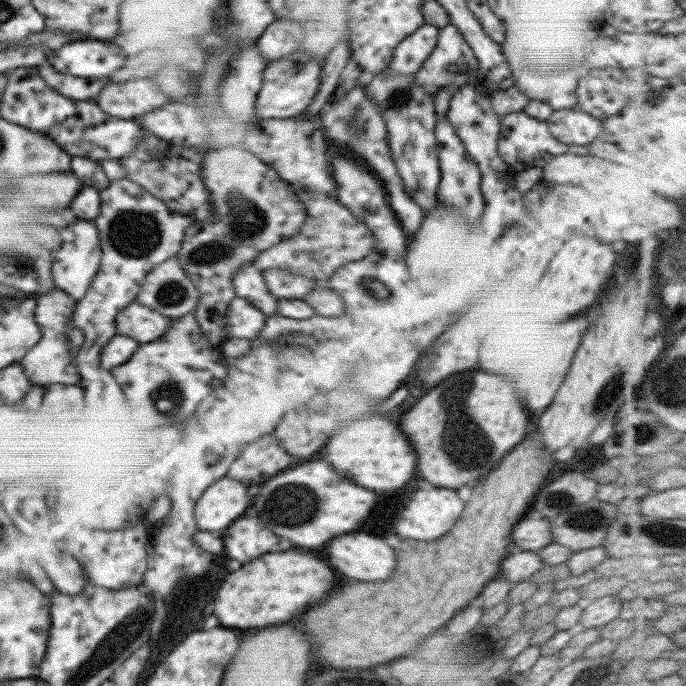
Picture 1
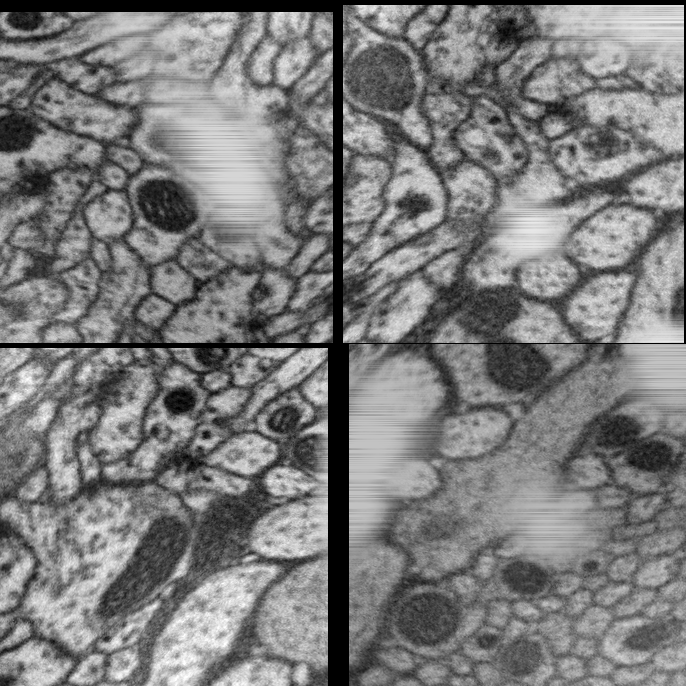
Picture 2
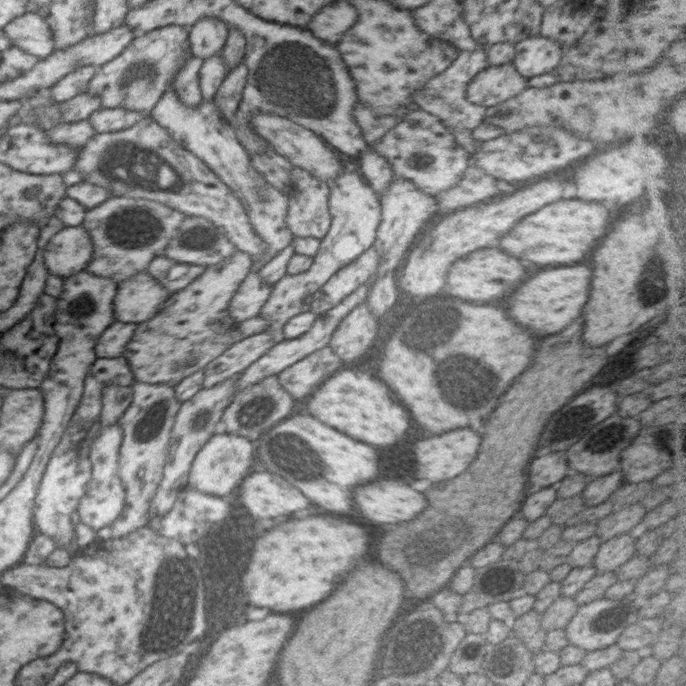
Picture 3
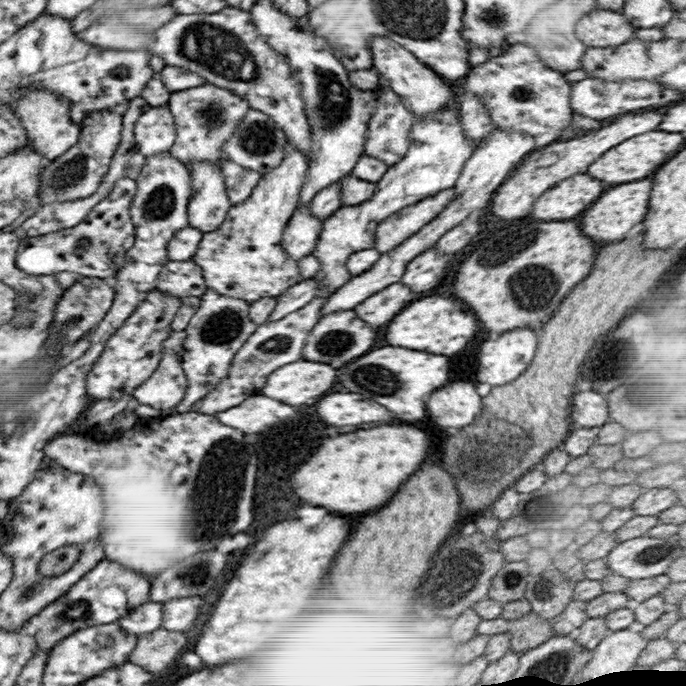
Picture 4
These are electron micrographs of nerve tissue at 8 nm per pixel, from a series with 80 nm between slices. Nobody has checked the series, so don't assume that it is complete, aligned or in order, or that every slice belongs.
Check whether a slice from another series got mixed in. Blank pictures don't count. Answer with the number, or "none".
none

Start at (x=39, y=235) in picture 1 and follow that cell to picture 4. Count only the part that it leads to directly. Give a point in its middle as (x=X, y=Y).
(x=154, y=133)

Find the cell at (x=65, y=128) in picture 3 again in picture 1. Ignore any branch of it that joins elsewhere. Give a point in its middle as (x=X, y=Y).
(x=127, y=101)

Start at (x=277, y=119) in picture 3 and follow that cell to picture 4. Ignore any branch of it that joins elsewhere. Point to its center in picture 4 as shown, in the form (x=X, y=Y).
(x=420, y=88)

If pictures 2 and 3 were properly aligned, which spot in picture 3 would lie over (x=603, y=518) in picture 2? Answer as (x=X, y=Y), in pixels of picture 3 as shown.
(x=570, y=505)

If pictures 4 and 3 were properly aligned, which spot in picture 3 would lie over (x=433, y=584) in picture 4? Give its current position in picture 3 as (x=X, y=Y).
(x=383, y=661)

